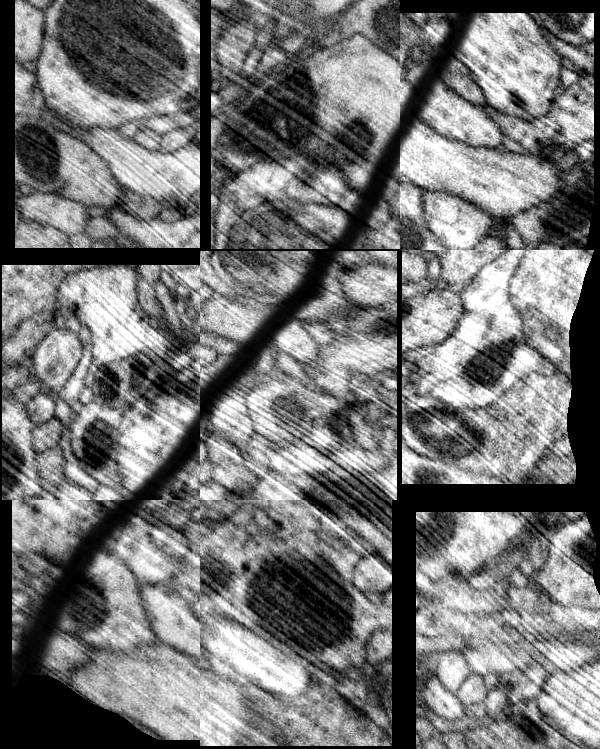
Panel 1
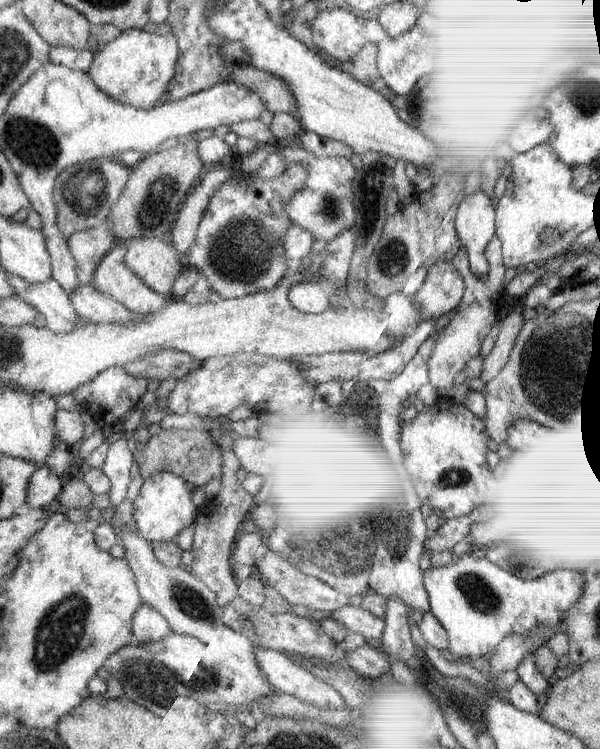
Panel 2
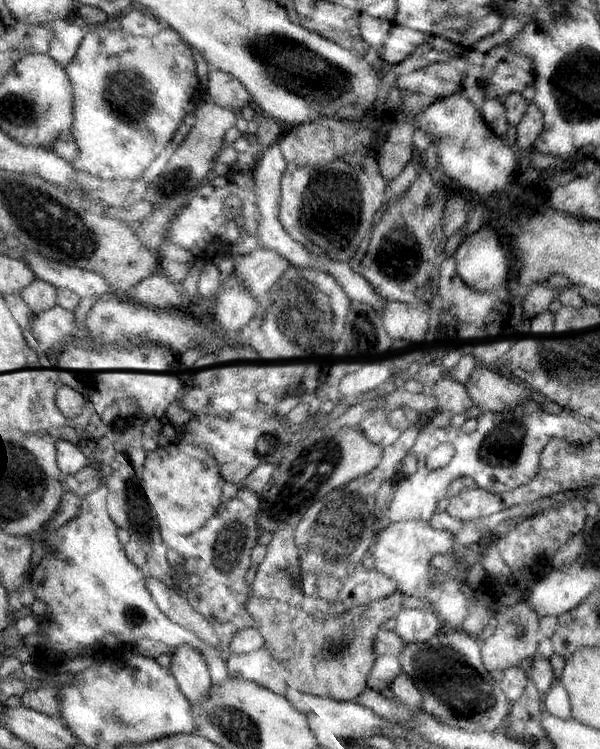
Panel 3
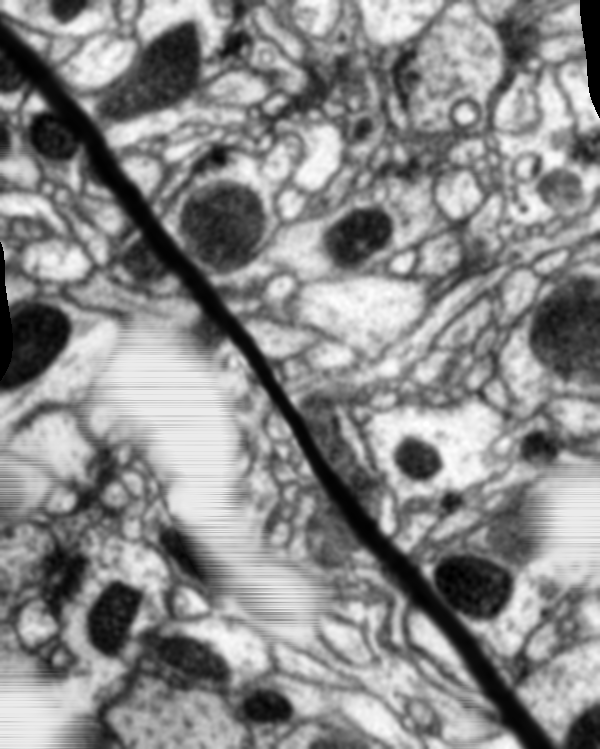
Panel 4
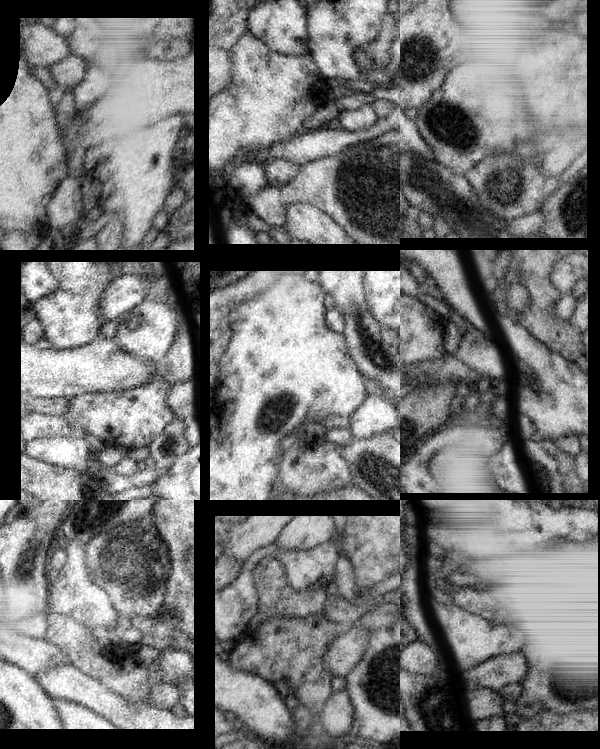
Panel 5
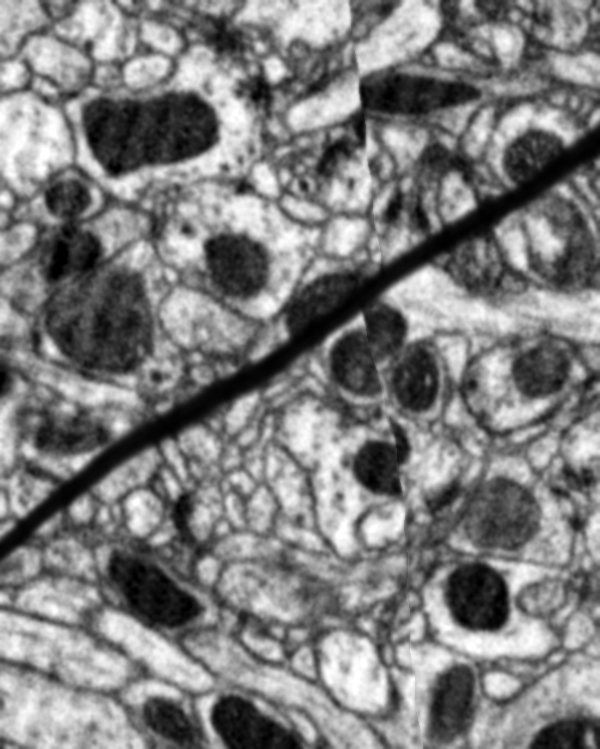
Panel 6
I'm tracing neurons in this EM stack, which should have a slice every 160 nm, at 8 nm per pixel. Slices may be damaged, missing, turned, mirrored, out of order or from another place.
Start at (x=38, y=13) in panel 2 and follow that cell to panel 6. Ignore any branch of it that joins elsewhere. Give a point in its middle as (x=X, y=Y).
(x=72, y=68)

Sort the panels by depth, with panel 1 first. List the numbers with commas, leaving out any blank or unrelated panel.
1, 3, 5, 2, 4, 6

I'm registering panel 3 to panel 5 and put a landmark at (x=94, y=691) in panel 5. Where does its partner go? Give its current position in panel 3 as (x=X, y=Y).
(x=301, y=669)

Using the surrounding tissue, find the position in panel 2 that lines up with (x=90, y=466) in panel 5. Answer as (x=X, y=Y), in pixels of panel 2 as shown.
(x=243, y=430)

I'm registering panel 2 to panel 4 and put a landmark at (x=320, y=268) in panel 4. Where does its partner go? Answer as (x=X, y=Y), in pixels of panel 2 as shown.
(x=346, y=294)

